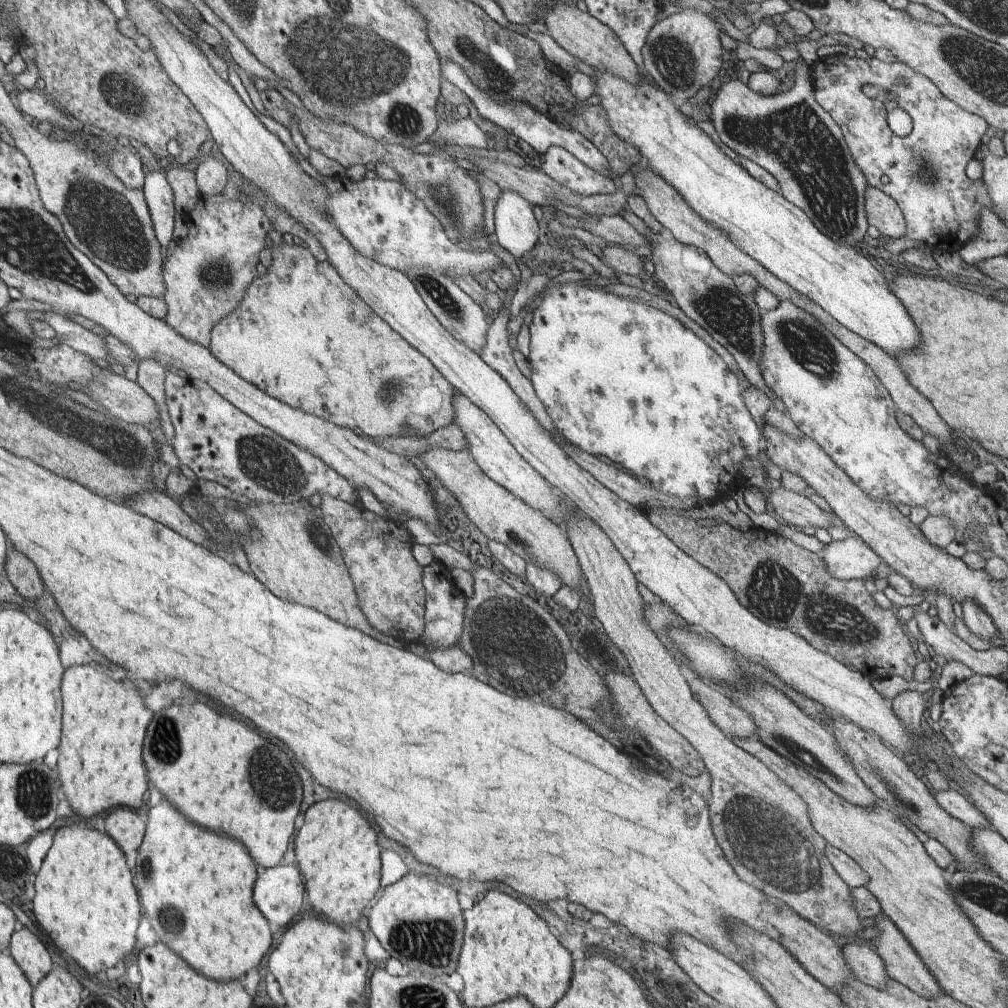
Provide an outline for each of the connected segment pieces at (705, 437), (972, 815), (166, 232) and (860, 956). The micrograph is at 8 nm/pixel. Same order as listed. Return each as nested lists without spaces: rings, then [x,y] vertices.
[[[566,282],[551,288],[546,286],[542,291],[546,295],[538,308],[534,310],[534,318],[529,326],[531,340],[528,361],[532,372],[531,383],[535,388],[536,396],[543,402],[548,414],[552,417],[557,430],[578,449],[595,457],[608,456],[612,462],[622,464],[626,470],[631,470],[635,477],[644,476],[653,488],[667,494],[680,498],[697,496],[700,500],[716,502],[728,498],[734,489],[745,488],[747,483],[742,476],[742,468],[746,461],[756,459],[756,454],[762,448],[766,448],[766,442],[762,440],[760,428],[756,426],[756,422],[752,420],[752,416],[748,414],[744,406],[739,378],[719,354],[672,315],[665,314],[646,303],[632,302],[628,298],[619,298],[614,294],[604,293],[601,290],[602,287],[603,284],[593,286],[578,282]]]
[[[930,787],[936,803],[955,820],[961,821],[972,829],[991,828],[988,819],[975,807],[975,803],[968,802],[962,794],[950,788],[939,789]]]
[[[150,172],[145,176],[144,190],[146,202],[149,205],[153,219],[153,229],[159,243],[166,247],[172,239],[174,222],[176,222],[175,200],[172,189],[165,174]]]
[[[852,942],[852,944],[846,944],[841,952],[847,968],[855,979],[866,985],[885,989],[890,978],[883,961],[871,945],[864,946],[864,944]]]

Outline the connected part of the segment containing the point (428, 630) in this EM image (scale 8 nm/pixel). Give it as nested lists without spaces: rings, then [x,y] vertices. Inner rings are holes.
[[[434,560],[426,568],[426,590],[425,590],[425,633],[421,640],[422,644],[427,648],[427,644],[431,646],[449,647],[456,645],[463,633],[463,622],[465,619],[465,597],[463,592],[456,588],[455,584],[450,582],[450,572],[444,568],[444,563]]]

